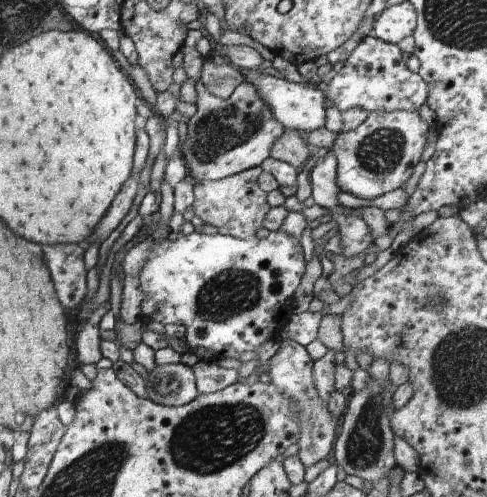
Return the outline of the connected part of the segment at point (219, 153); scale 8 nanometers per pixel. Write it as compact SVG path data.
M250 83L239 84L227 99L213 96L202 84L198 86L197 95L197 113L187 120L187 140L185 146L179 148L188 174L195 182L221 180L239 174L258 167L271 156L273 142L283 136L285 128L273 119Z

